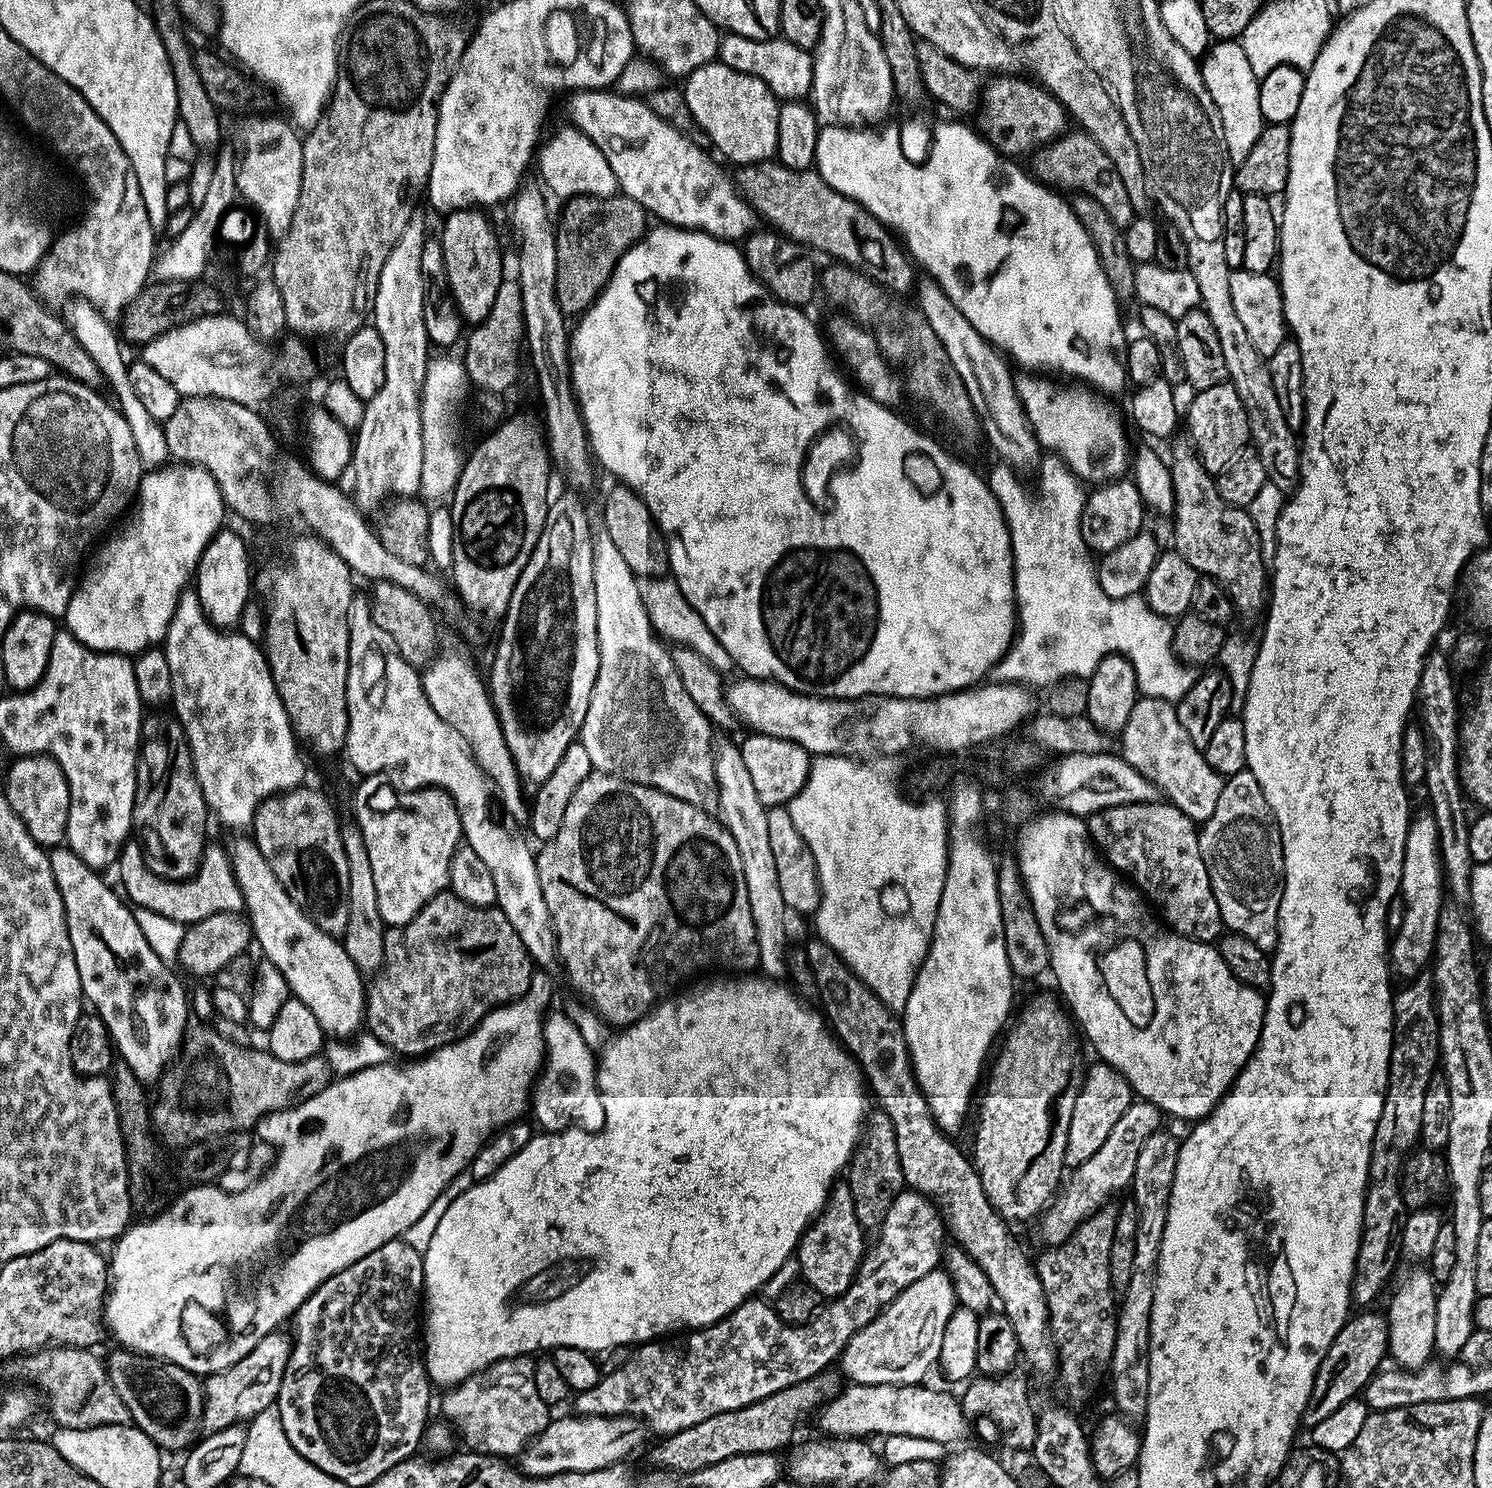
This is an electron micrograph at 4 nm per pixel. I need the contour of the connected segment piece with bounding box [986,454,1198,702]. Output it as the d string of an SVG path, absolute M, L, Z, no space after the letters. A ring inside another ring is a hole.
M1044 454L1041 455L1038 465L1040 477L1036 480L1036 488L1040 493L1032 497L1020 485L1020 480L1016 477L1019 475L1013 469L1003 462L997 465L992 473L987 473L986 479L1000 503L1012 543L1018 631L1012 647L993 666L991 679L1001 684L1022 684L1033 690L1044 690L1067 676L1092 676L1102 658L1115 654L1124 656L1134 666L1140 696L1153 696L1173 702L1181 700L1190 690L1190 686L1194 686L1198 672L1195 667L1181 664L1174 654L1173 621L1167 616L1154 614L1143 595L1111 600L1098 582L1093 553L1082 538L1085 485L1064 465L1059 456Z

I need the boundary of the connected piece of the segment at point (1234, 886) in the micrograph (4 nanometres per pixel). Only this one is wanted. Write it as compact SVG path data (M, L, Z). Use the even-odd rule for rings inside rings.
M1245 770L1225 779L1222 794L1218 794L1218 806L1214 806L1214 814L1203 821L1198 835L1202 862L1206 862L1208 867L1210 886L1218 902L1223 927L1228 932L1242 934L1242 938L1250 938L1258 950L1269 954L1275 952L1278 906L1284 893L1282 838L1278 822L1270 810L1270 802L1266 802L1266 794L1262 794L1262 786L1258 786L1258 778L1254 778L1252 772Z

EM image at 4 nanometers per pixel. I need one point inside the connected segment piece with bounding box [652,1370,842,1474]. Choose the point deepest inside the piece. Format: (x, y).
(765, 1425)

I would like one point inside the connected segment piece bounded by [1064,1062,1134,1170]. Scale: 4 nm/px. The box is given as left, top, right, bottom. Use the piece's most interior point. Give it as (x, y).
(1105, 1094)

